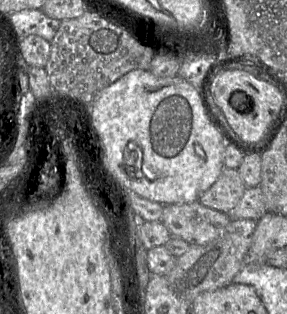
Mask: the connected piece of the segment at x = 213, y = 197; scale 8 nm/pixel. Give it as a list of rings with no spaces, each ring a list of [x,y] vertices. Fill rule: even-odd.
[[[224,167],[218,179],[198,201],[203,206],[228,214],[239,203],[246,188],[237,169]]]

